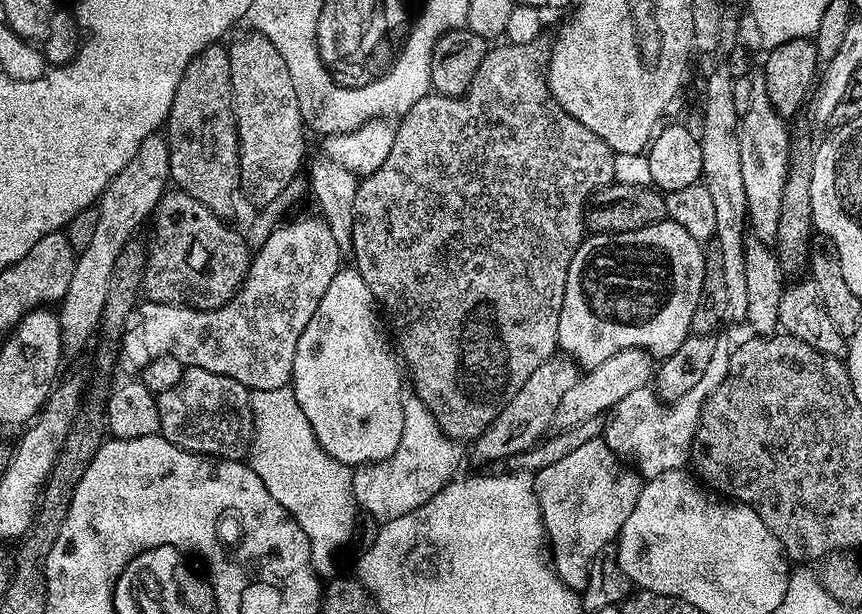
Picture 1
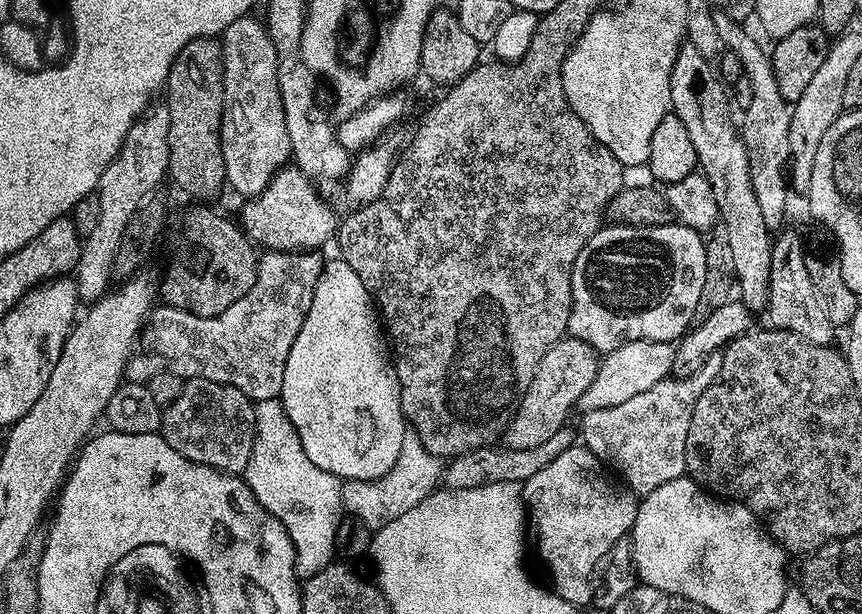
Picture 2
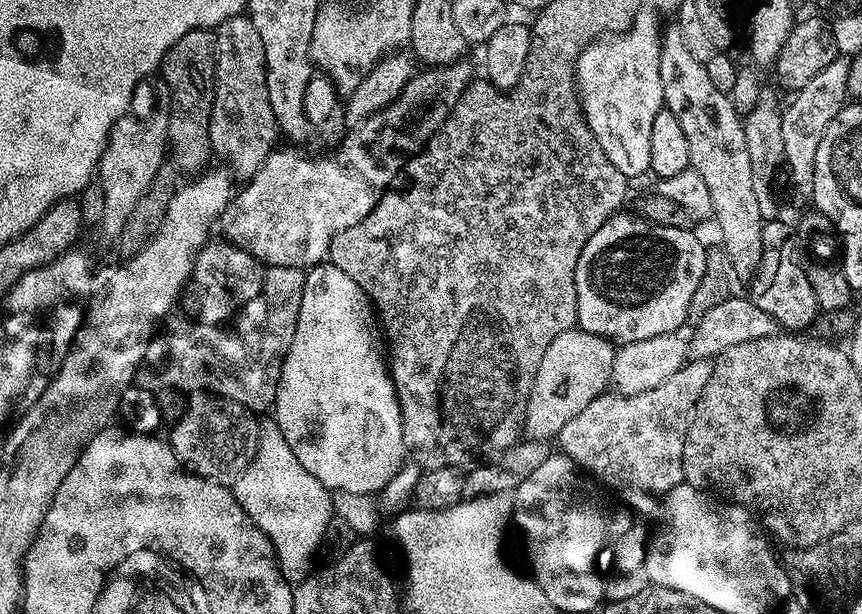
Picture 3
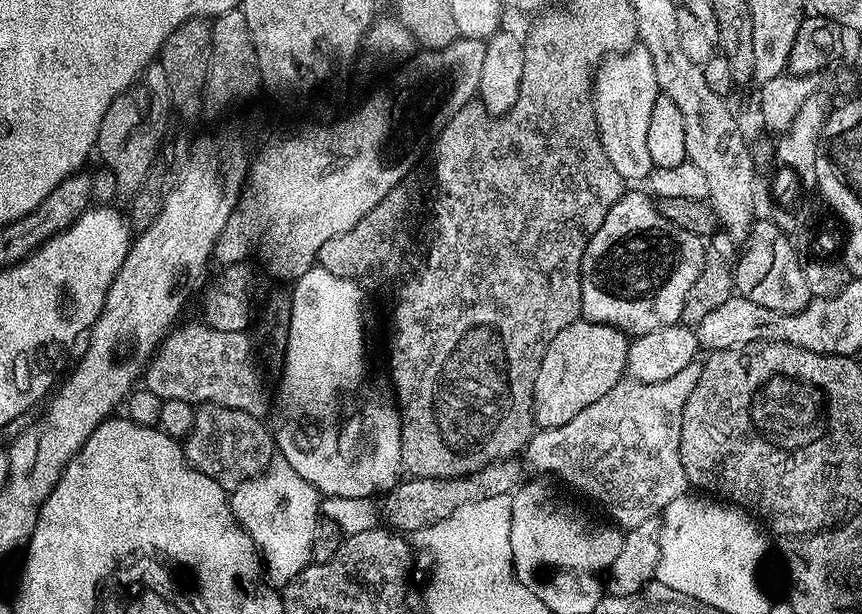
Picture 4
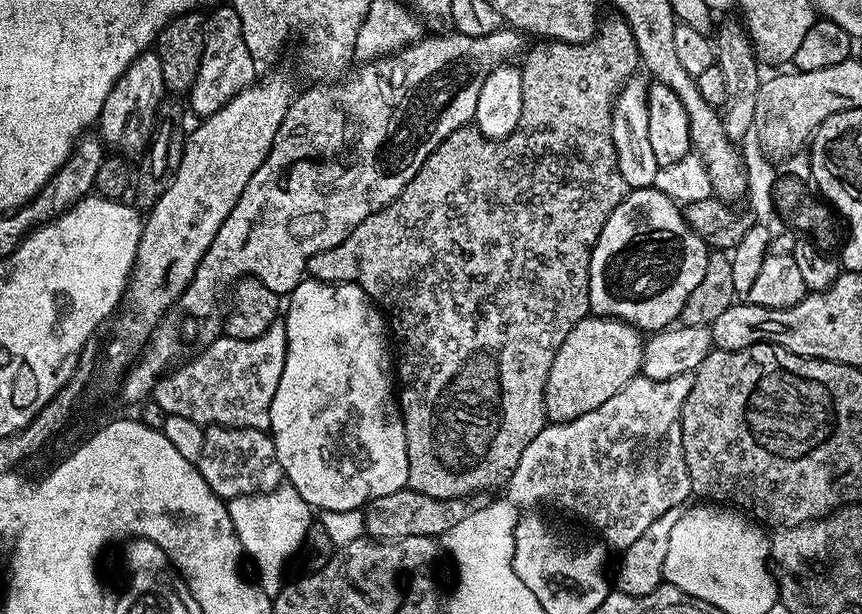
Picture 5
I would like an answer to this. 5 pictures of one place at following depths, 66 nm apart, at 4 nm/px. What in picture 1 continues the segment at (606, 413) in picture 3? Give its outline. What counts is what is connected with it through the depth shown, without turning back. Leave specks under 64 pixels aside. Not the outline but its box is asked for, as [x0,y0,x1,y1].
[602,338,733,478]

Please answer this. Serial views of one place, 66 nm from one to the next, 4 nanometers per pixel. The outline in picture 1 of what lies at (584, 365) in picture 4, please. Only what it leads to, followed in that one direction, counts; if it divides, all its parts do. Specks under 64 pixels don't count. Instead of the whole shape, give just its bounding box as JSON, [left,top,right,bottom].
[471,354,578,464]

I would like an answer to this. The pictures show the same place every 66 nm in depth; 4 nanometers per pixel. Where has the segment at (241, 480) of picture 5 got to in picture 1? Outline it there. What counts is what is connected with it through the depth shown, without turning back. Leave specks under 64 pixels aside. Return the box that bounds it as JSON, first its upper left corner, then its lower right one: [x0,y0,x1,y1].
[156,367,252,461]

